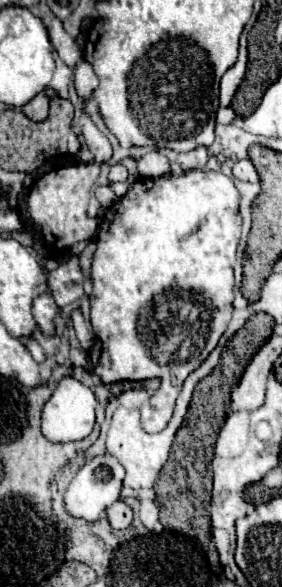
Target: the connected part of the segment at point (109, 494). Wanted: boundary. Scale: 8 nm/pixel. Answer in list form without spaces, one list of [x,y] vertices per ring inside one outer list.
[[[110,454],[94,456],[90,462],[86,462],[78,470],[78,474],[74,476],[74,480],[70,482],[70,486],[68,486],[66,494],[64,494],[66,510],[72,516],[84,518],[88,522],[98,520],[104,514],[104,508],[118,500],[120,488],[122,488],[122,480],[124,480],[124,468],[122,468],[122,464],[114,456],[110,456]]]

